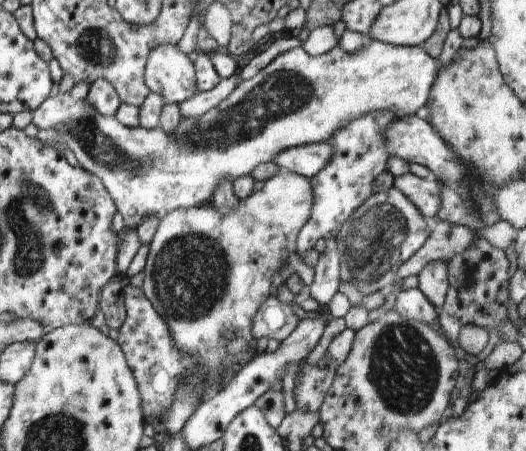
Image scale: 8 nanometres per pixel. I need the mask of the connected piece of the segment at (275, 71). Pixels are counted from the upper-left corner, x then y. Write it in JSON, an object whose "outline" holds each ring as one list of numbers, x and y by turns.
{"outline":[[370,38,363,44,363,50,345,52,335,46,322,56,310,56,300,45,279,54,253,78,240,82,228,98,201,118,182,117,175,134,165,134,160,127,145,130,140,126,124,126,115,115,99,114,86,99,76,100,71,92,59,92,55,97,48,97,33,111,32,123,38,129,50,129,59,134,60,141,73,152,79,165,101,178,117,212,123,216,125,226,136,229,149,217,161,220,171,210,210,204,219,182,251,175,259,164,273,161,279,152,287,148,327,143,335,132,363,114,389,110,399,114,399,117,415,115,419,108,427,104,441,65,421,46,391,46]]}

